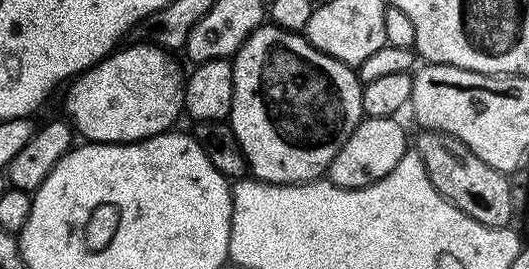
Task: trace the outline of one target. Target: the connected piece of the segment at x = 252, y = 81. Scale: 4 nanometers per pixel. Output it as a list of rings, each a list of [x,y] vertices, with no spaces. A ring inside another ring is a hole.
[[[261,24],[256,27],[233,55],[232,61],[234,64],[234,75],[232,76],[234,91],[232,92],[232,108],[230,109],[228,125],[232,128],[240,148],[244,152],[249,173],[257,181],[277,186],[298,186],[302,182],[313,182],[321,179],[329,171],[336,152],[340,152],[340,148],[344,148],[344,140],[348,140],[348,136],[352,136],[352,132],[364,117],[362,113],[363,83],[359,82],[355,67],[346,66],[340,60],[312,48],[310,41],[301,33],[293,30],[281,30],[279,26],[273,24]]]

